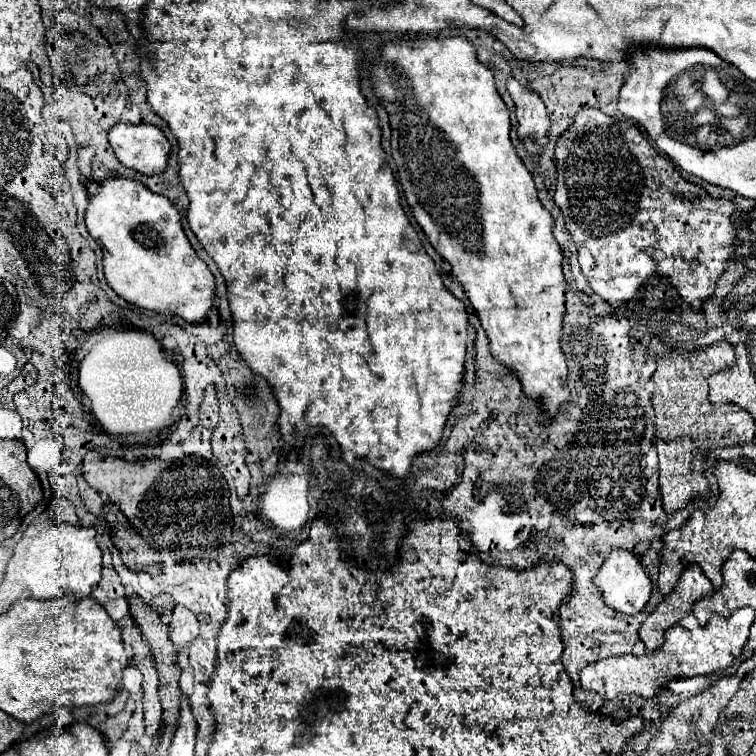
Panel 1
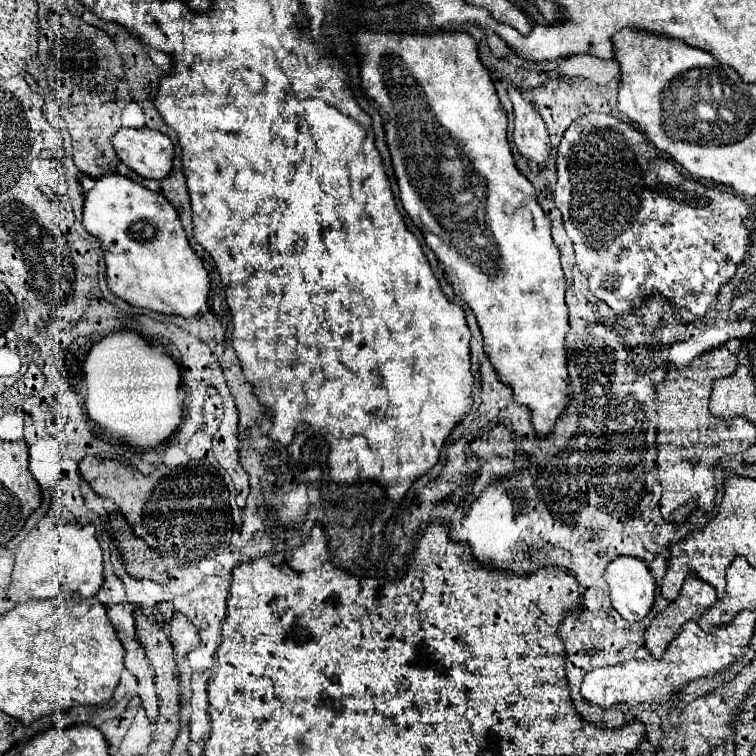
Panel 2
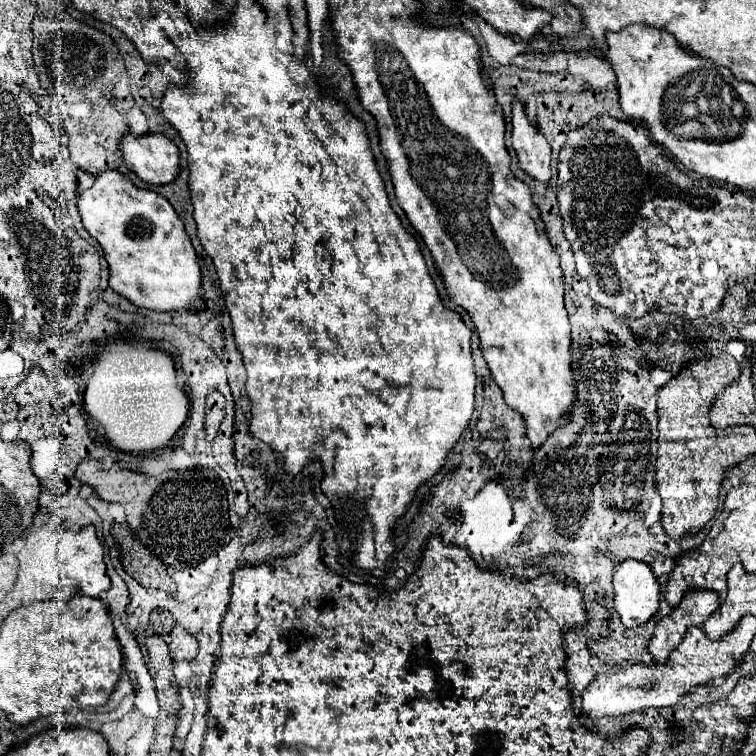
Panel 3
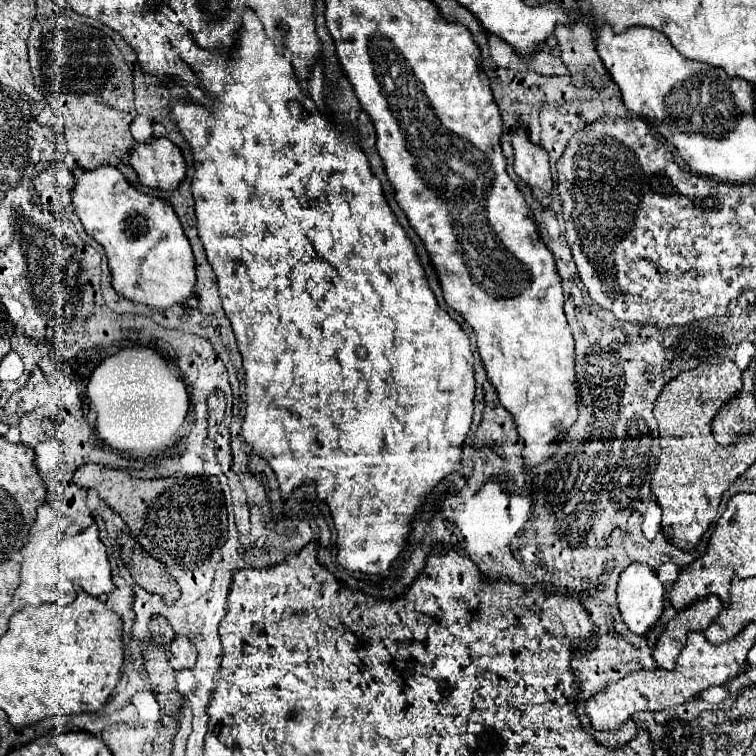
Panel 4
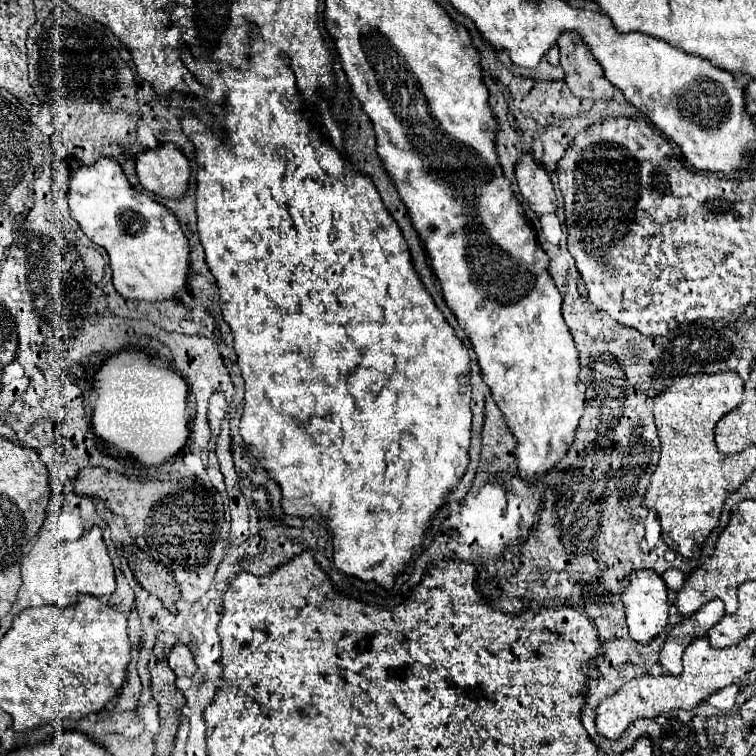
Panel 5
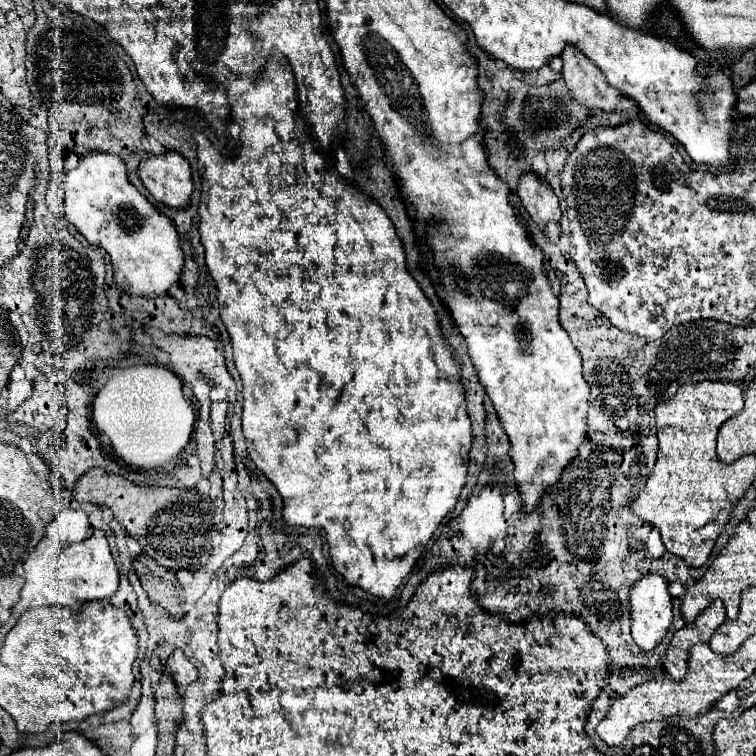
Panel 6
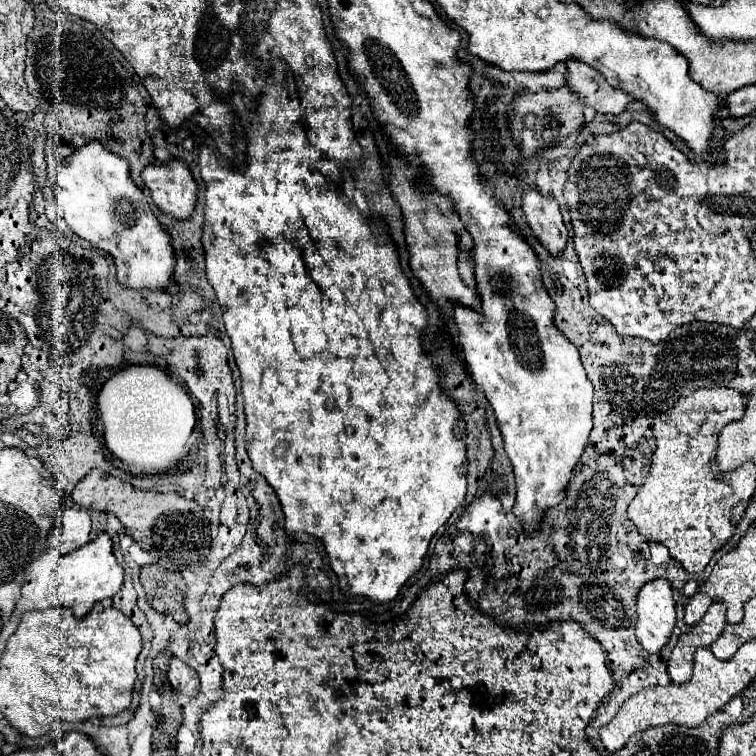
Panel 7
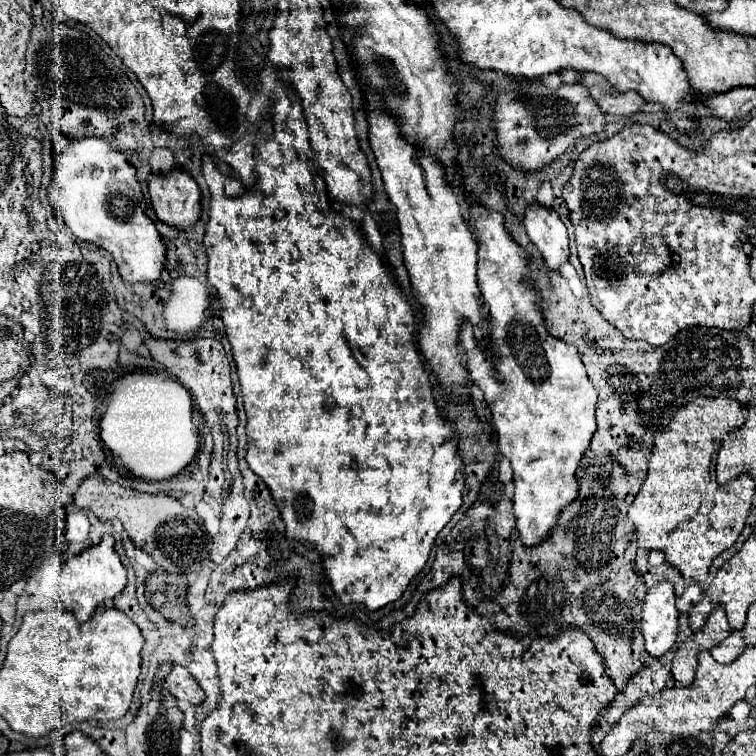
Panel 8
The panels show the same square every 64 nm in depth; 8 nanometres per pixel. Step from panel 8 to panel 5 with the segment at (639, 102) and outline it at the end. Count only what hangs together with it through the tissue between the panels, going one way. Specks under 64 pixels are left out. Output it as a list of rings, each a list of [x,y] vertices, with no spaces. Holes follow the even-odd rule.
[[[564,32],[558,40],[558,48],[560,48],[560,64],[566,74],[564,80],[576,98],[590,98],[590,100],[612,98],[614,86],[606,80],[602,66],[596,64],[594,56],[576,34]]]

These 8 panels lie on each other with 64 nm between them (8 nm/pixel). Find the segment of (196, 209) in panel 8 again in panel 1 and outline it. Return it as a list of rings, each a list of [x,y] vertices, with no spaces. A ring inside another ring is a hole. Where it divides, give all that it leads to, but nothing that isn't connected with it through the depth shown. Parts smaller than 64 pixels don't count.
[[[116,124],[108,134],[116,158],[126,166],[146,176],[162,174],[168,166],[170,142],[150,124]]]

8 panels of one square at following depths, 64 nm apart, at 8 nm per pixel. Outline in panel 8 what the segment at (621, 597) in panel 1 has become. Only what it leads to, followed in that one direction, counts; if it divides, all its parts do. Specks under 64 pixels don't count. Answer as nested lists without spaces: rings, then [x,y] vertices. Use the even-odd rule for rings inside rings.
[[[660,582],[648,590],[642,608],[642,634],[650,656],[664,656],[678,640],[678,610],[674,606],[674,588]]]

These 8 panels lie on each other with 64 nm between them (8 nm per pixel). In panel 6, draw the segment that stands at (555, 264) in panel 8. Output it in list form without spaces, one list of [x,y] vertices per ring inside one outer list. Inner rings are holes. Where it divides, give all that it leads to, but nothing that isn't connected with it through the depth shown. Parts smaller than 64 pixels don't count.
[[[528,172],[520,178],[518,196],[538,228],[544,230],[548,222],[560,222],[562,212],[556,194],[548,184],[542,184],[534,172]]]

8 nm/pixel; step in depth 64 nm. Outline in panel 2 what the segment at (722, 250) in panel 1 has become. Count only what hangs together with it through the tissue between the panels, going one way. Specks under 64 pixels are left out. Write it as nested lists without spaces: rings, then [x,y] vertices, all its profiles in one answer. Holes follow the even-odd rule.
[[[598,112],[582,116],[564,132],[556,166],[558,182],[554,202],[562,212],[566,234],[574,244],[578,270],[586,276],[592,294],[618,316],[630,314],[656,294],[674,302],[678,308],[690,310],[694,316],[704,316],[716,304],[720,286],[734,278],[736,268],[748,256],[750,232],[742,220],[752,212],[752,204],[728,190],[718,190],[682,176],[628,122]]]

